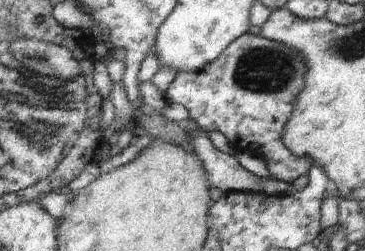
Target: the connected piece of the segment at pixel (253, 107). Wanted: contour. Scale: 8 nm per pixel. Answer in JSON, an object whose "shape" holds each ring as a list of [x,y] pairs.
{"shape":[[[246,33],[238,37],[205,69],[179,72],[164,97],[168,103],[182,104],[202,131],[218,130],[236,152],[250,151],[257,158],[263,159],[272,178],[294,184],[302,174],[308,175],[313,167],[309,158],[298,158],[284,141],[284,130],[296,109],[297,96],[303,91],[308,72],[305,59],[297,50],[284,43],[267,39],[261,34]]]}

